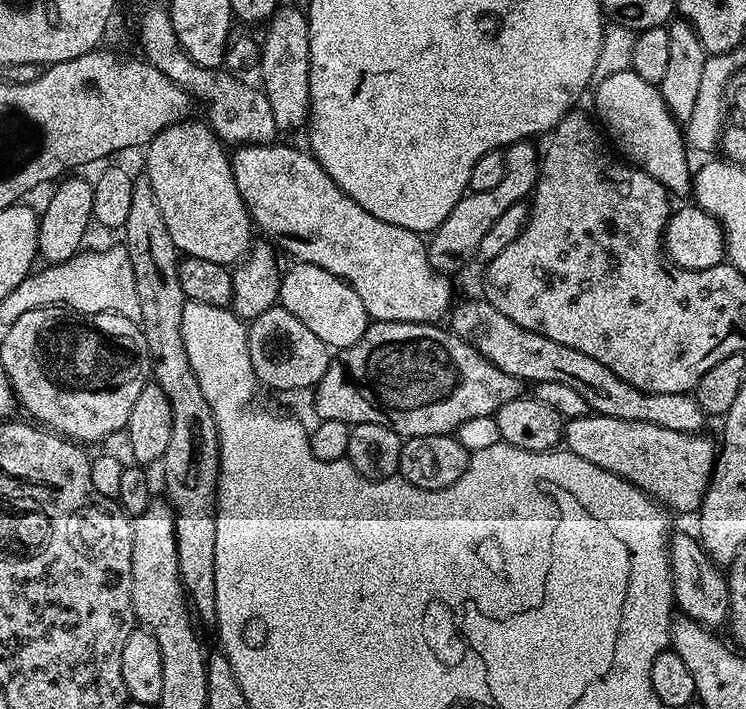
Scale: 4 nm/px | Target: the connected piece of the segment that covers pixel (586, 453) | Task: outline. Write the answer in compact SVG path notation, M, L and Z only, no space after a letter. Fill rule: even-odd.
M589 414L565 423L562 444L578 458L594 462L594 466L602 466L602 470L610 470L610 474L642 489L665 509L695 513L712 480L718 455L717 441L704 435L666 430L650 422Z

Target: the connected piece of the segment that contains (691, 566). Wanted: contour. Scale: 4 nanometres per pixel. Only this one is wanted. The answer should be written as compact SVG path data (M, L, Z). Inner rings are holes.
M695 535L676 536L670 540L672 557L672 592L674 604L680 607L683 615L705 628L719 629L719 624L727 625L730 620L728 611L728 578L708 556L708 551L700 544Z

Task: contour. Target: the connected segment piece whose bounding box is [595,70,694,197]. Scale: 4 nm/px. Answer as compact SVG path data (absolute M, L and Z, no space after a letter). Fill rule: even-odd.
M629 70L622 74L610 74L610 78L599 81L595 88L595 115L615 151L627 163L650 174L650 178L658 181L669 193L676 195L677 192L687 197L691 193L694 179L693 169L688 169L690 152L686 147L685 133L666 106L659 87Z

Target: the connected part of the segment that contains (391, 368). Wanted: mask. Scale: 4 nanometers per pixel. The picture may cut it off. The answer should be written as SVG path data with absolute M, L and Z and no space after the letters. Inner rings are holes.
M378 320L369 323L367 330L364 331L363 338L354 347L341 348L329 359L326 374L322 374L322 378L316 383L314 389L317 417L320 420L341 420L349 424L349 426L353 424L386 426L390 430L394 430L401 438L429 436L430 434L447 436L455 433L456 429L462 426L462 422L470 422L470 418L495 416L499 408L506 406L506 402L510 402L522 394L521 380L506 374L506 370L498 370L498 366L494 366L494 362L490 362L485 356L478 354L478 350L474 350L474 346L467 344L464 339L457 336L455 332L447 327L444 327L445 329L440 327L444 326L439 323L415 324L414 322L398 322L397 320Z

